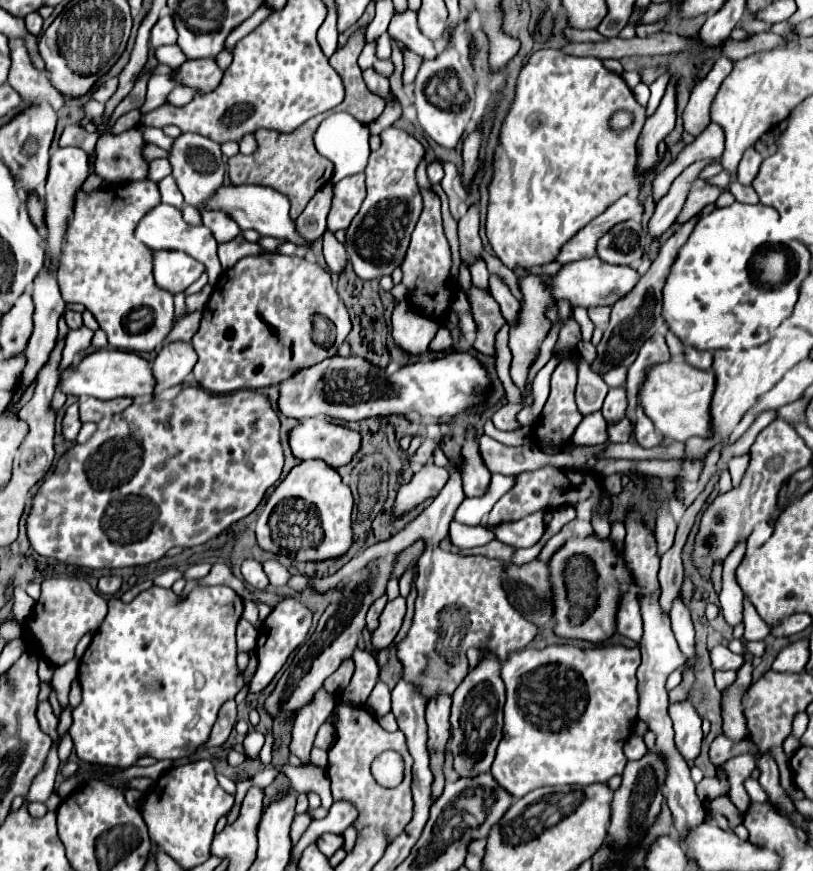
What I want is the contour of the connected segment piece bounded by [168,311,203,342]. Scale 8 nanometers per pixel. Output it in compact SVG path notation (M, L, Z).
M195 311L179 320L170 331L168 335L168 341L178 341L178 339L184 339L186 342L191 342L192 337L198 331L203 313L202 311Z

